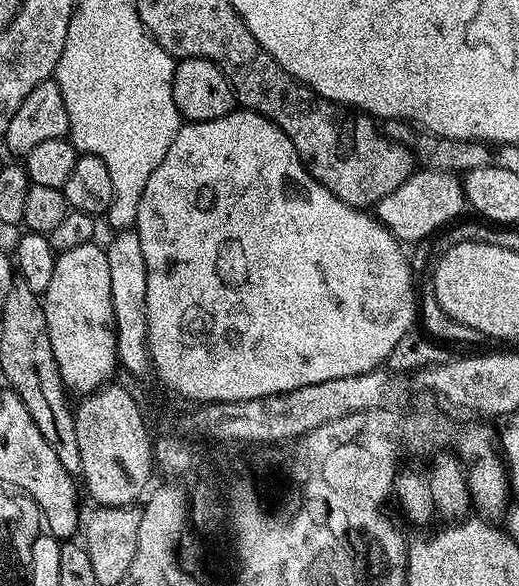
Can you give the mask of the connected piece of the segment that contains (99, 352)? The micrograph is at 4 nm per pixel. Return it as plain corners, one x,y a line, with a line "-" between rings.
93,241
78,245
78,249
66,249
56,256
54,273
50,285
46,285
42,302
46,313
46,325
50,333
50,349
54,349
54,361
69,392
77,391
83,397
99,391
118,371
116,358
116,322
114,321
114,301
110,299
110,261
107,250

